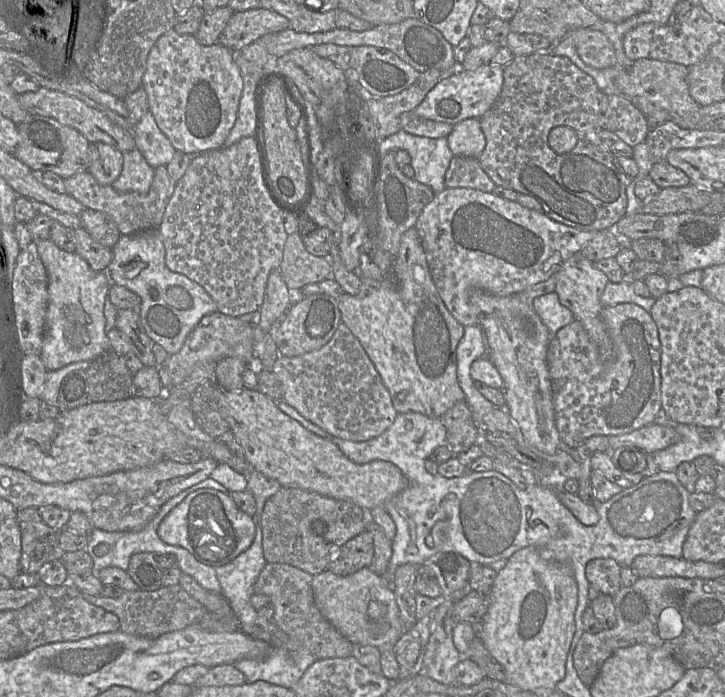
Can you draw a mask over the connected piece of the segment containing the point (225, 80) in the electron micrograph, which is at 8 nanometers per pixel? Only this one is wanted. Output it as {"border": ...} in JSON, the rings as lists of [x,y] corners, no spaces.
{"border":[[[171,29],[163,34],[151,48],[146,61],[142,86],[147,93],[149,111],[176,151],[201,153],[221,148],[228,137],[237,118],[243,91],[243,78],[231,49],[218,42],[205,46],[197,40],[195,35],[179,34]]]}

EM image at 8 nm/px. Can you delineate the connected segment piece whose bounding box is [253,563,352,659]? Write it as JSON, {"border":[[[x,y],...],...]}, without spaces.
{"border":[[[267,563],[253,586],[253,592],[270,598],[274,607],[273,622],[285,634],[301,642],[317,659],[351,656],[352,643],[317,608],[312,581],[312,574],[298,567],[286,563]]]}

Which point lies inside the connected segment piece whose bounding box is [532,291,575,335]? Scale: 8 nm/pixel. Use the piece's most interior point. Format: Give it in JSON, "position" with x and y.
{"position":[554,315]}

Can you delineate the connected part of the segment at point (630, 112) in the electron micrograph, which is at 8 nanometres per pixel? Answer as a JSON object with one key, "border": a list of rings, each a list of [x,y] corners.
{"border":[[[608,92],[607,130],[631,147],[644,142],[651,130],[646,116],[632,101],[616,92]]]}

